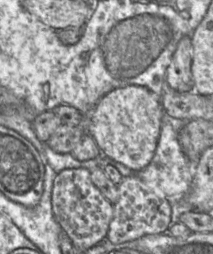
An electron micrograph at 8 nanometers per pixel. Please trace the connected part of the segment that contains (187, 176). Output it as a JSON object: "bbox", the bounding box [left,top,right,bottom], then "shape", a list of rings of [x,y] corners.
{"bbox":[127,111,193,197],"shape":[[[163,111],[160,135],[151,162],[142,170],[127,173],[128,176],[137,176],[142,179],[159,197],[184,197],[190,190],[193,180],[193,164],[182,151],[178,140],[178,130],[182,125],[171,122],[171,118]]]}

